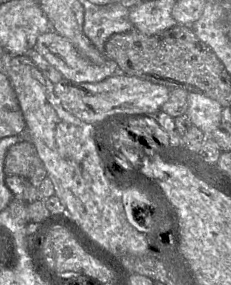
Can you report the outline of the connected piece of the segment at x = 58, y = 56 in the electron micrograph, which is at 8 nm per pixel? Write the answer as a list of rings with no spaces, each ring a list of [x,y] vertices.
[[[53,30],[41,34],[36,41],[37,51],[64,79],[74,83],[98,83],[119,72],[114,61],[107,60],[102,66],[82,57],[73,44]]]

